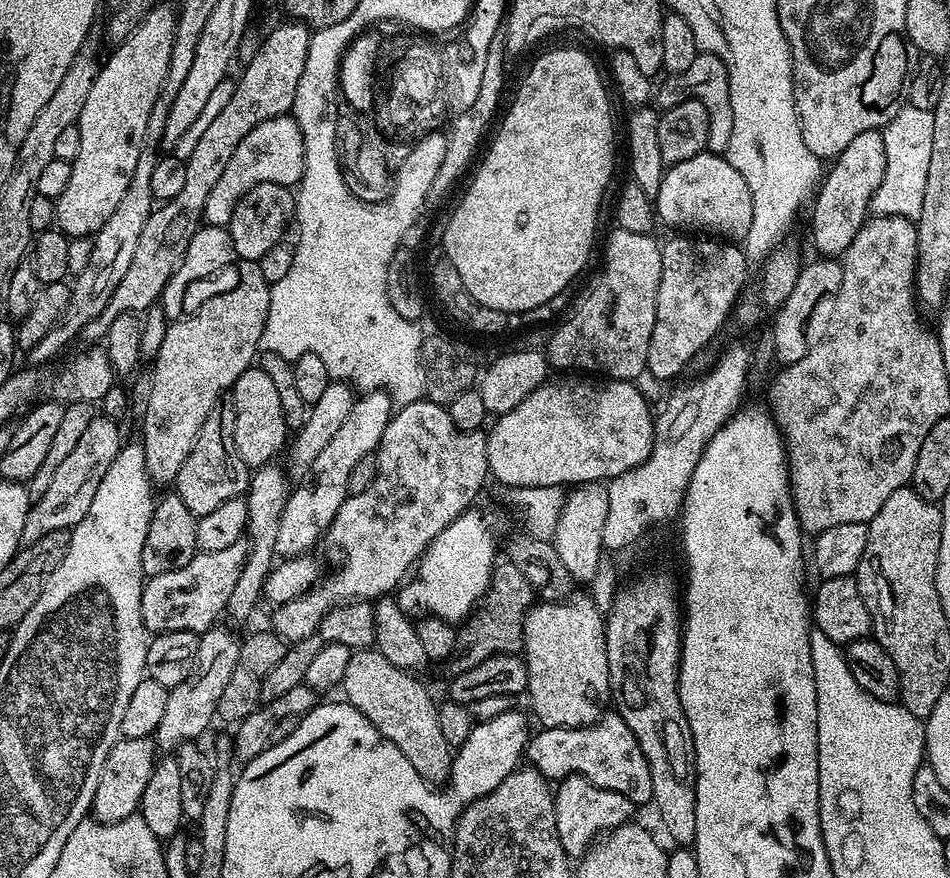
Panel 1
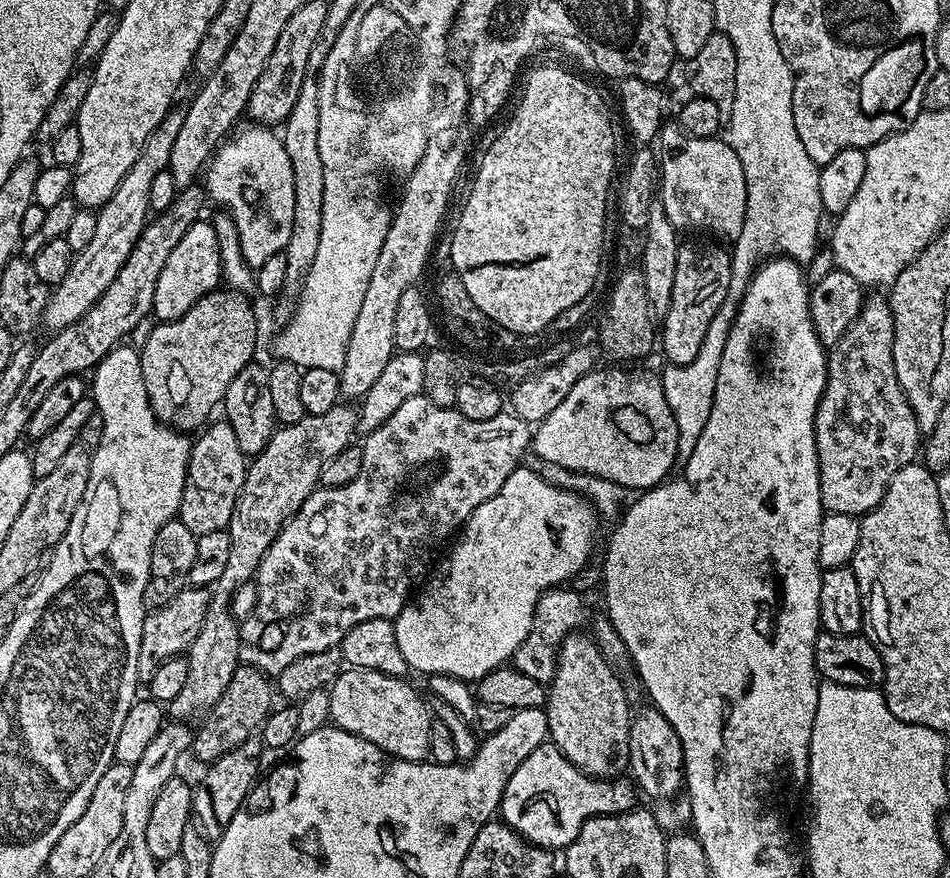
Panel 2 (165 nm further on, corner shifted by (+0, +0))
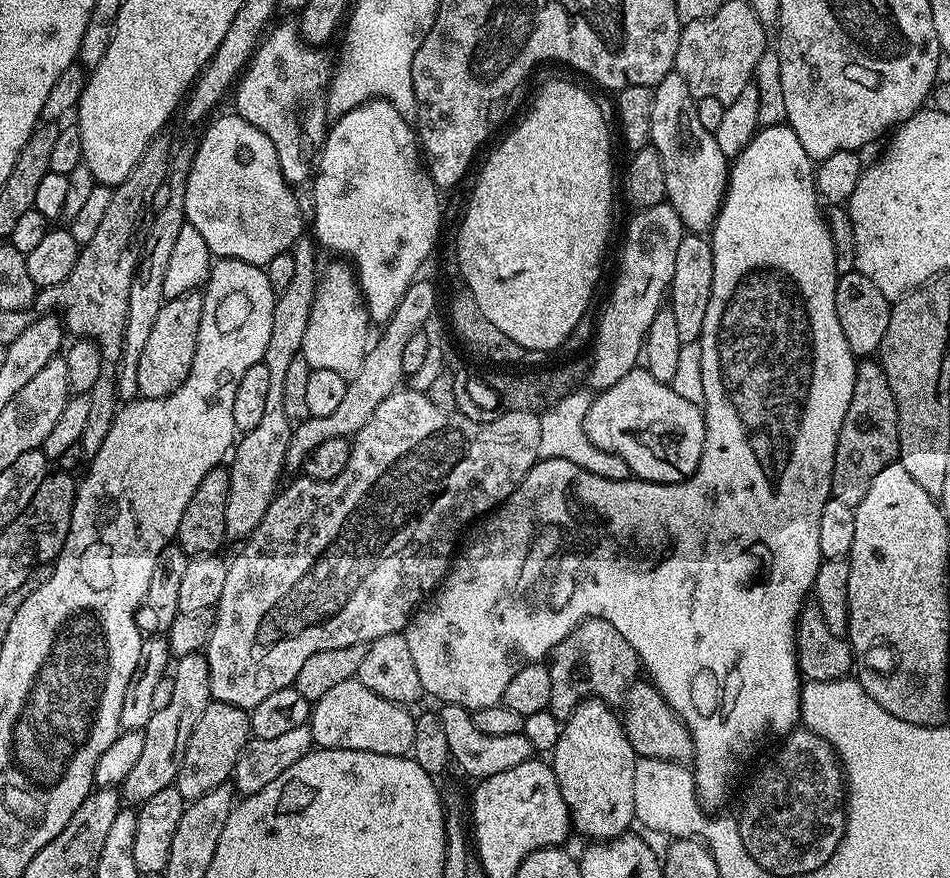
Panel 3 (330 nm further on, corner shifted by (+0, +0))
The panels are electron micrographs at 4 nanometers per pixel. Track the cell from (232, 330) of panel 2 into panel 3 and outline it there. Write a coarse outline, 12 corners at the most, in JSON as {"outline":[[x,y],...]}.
{"outline":[[204,297],[165,300],[138,358],[138,393],[162,400],[196,361]]}

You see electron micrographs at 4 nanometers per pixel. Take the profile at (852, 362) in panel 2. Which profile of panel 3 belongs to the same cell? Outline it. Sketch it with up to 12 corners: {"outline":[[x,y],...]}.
{"outline":[[856,365],[832,496],[855,508],[899,455],[890,382]]}

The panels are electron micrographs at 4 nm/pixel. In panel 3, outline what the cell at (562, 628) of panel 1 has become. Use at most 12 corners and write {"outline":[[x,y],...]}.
{"outline":[[589,698],[563,721],[552,773],[592,842],[636,820],[636,751]]}

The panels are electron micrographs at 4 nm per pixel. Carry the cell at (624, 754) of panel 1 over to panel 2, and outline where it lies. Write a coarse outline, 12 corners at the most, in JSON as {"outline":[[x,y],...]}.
{"outline":[[545,742],[498,816],[563,850],[590,818],[633,811],[631,779],[597,780]]}

